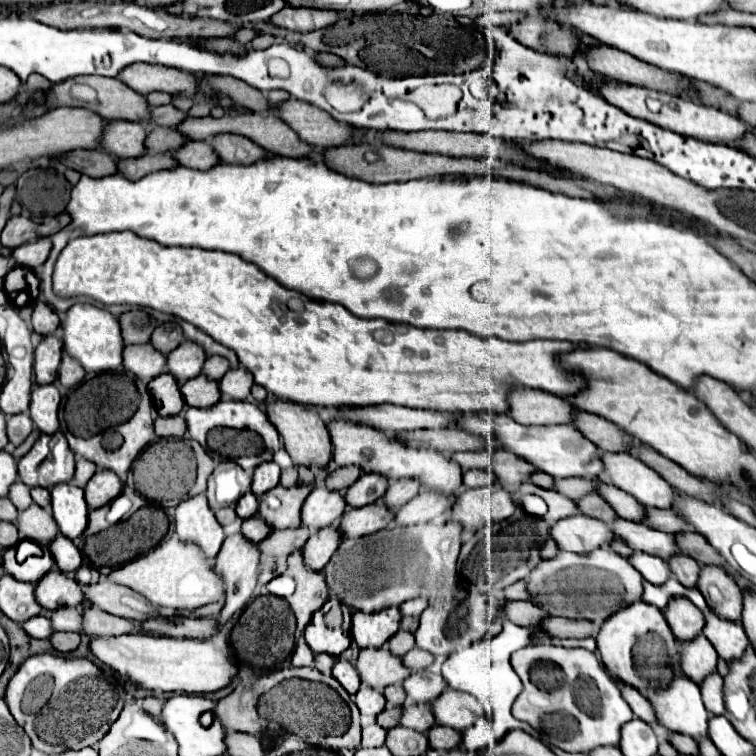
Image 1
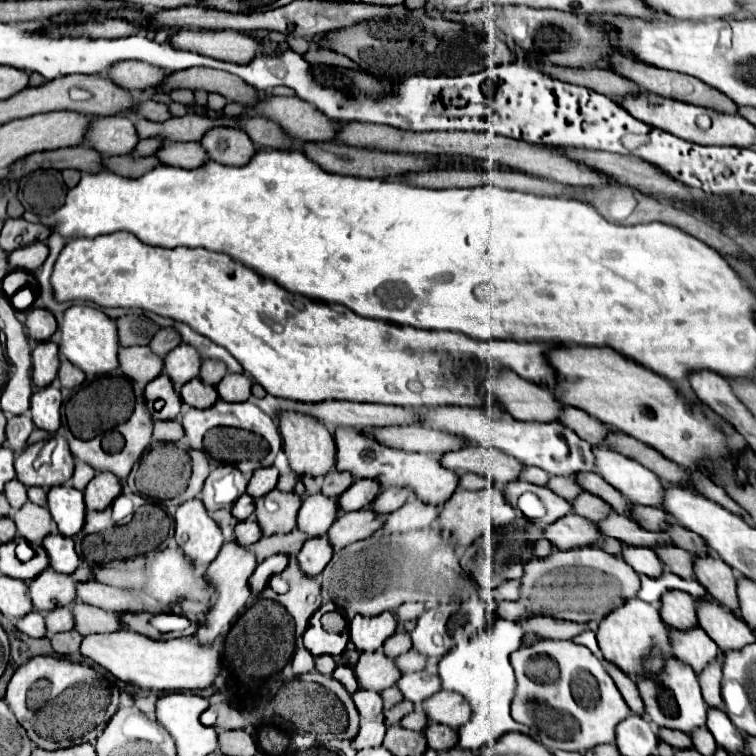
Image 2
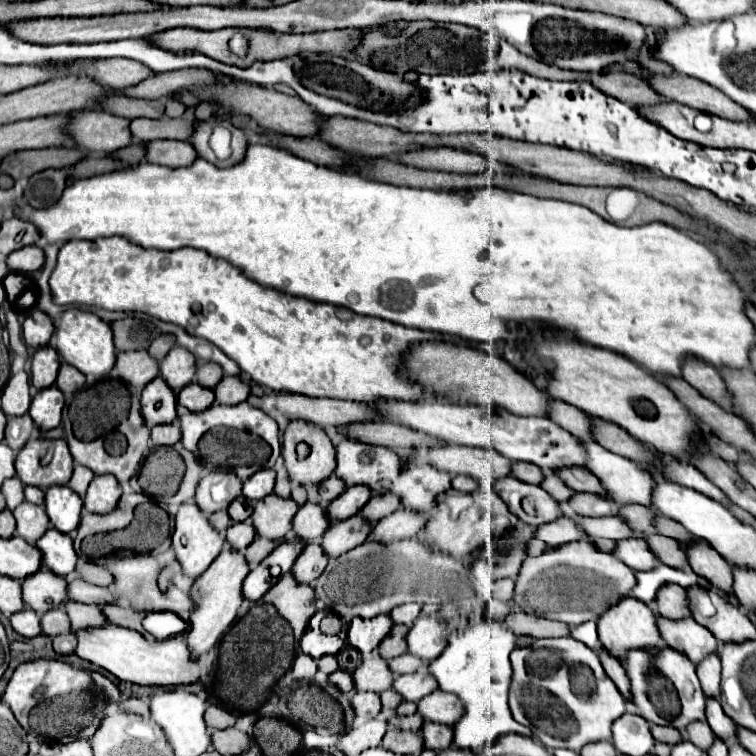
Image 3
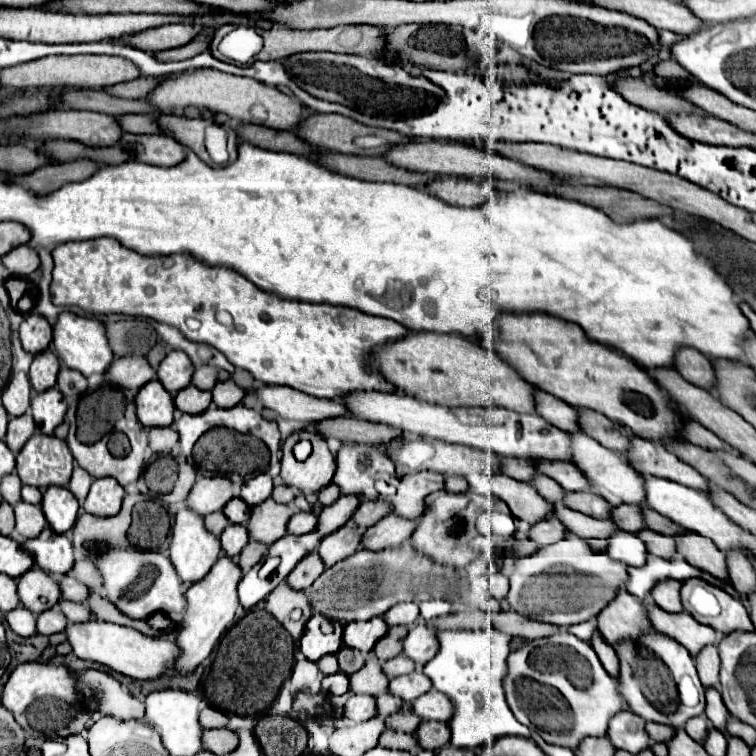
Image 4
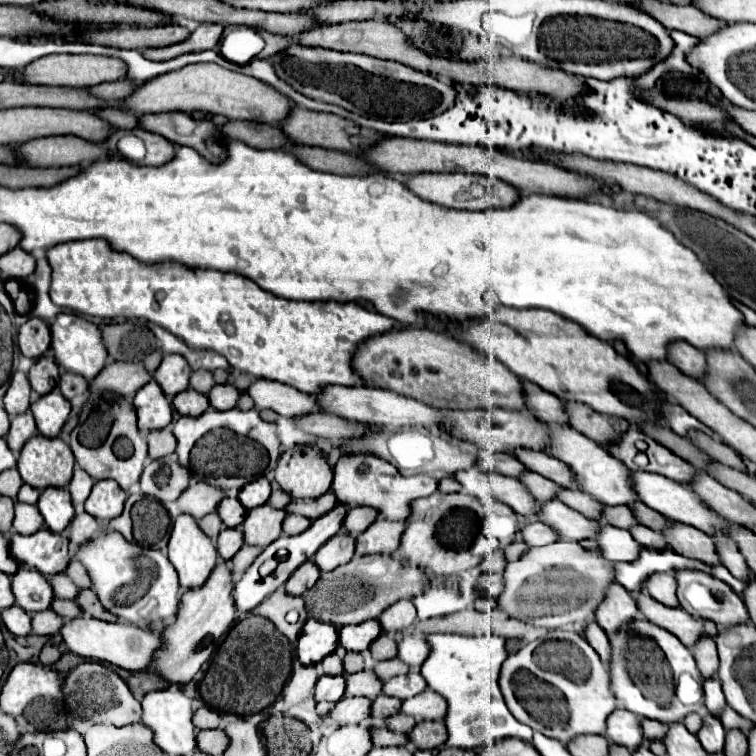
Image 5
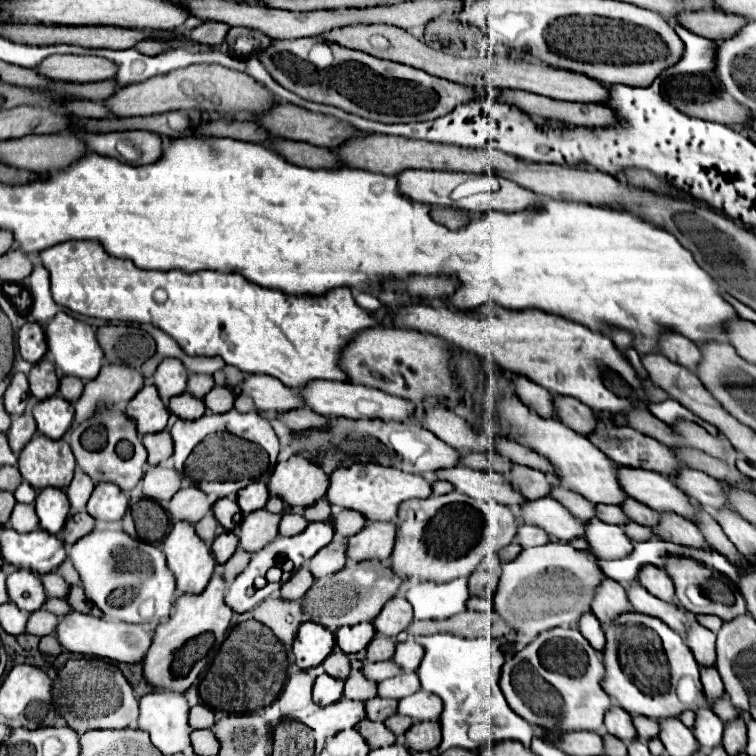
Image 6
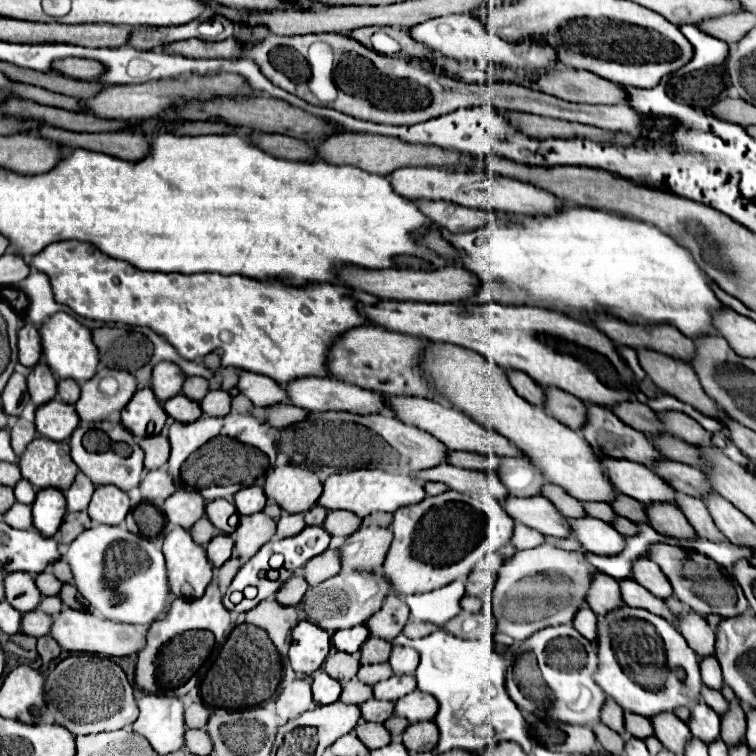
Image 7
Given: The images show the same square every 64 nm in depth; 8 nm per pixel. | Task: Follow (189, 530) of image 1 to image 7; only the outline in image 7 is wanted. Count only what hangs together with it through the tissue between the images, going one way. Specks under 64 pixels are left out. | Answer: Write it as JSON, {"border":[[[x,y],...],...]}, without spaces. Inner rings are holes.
{"border":[[[172,528],[164,536],[162,552],[166,556],[170,592],[174,596],[182,596],[180,586],[190,582],[196,590],[196,596],[202,598],[212,580],[212,564],[206,558],[206,550],[192,540],[188,530]]]}

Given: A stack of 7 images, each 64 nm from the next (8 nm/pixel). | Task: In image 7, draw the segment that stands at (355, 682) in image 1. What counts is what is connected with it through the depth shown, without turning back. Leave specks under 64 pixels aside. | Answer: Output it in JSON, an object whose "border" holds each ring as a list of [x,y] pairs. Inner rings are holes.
{"border":[[[318,672],[312,682],[312,696],[316,706],[332,704],[340,698],[340,684],[334,678],[326,676],[326,672]]]}

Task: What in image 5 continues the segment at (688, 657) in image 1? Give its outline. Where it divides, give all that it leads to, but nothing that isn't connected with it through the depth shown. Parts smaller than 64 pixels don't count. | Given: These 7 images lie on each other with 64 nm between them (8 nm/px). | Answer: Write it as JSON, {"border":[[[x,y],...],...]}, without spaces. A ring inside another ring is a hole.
{"border":[[[636,592],[636,604],[638,610],[654,624],[666,628],[668,632],[672,632],[674,636],[678,636],[682,640],[682,644],[692,646],[700,636],[716,636],[718,628],[714,622],[710,620],[702,620],[702,618],[694,618],[690,616],[684,608],[666,608],[664,604],[658,604],[658,600],[654,602],[648,592]]]}

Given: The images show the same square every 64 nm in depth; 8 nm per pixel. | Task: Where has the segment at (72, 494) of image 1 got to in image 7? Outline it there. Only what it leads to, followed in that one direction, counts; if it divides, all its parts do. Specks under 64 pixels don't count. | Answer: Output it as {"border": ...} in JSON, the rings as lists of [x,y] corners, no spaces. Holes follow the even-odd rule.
{"border":[[[44,488],[32,504],[32,524],[42,536],[54,536],[66,512],[64,494],[56,488]]]}

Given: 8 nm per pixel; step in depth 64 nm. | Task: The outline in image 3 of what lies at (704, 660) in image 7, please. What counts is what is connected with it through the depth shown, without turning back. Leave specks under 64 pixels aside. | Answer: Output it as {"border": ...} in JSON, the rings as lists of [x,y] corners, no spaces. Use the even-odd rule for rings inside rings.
{"border":[[[706,698],[706,720],[712,728],[712,732],[724,740],[724,742],[732,742],[734,740],[734,720],[730,720],[730,716],[726,716],[722,712],[722,704],[716,698]]]}

